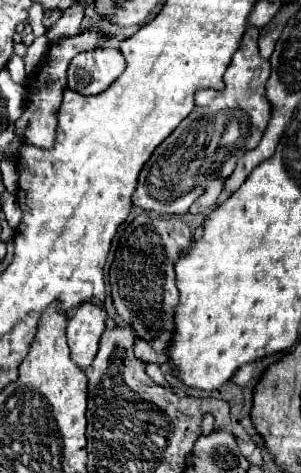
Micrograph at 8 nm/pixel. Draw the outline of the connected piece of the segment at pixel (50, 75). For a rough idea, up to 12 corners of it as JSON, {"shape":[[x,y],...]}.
{"shape":[[96,27],[56,39],[26,79],[16,121],[26,145],[52,149],[68,65],[110,37]]}

